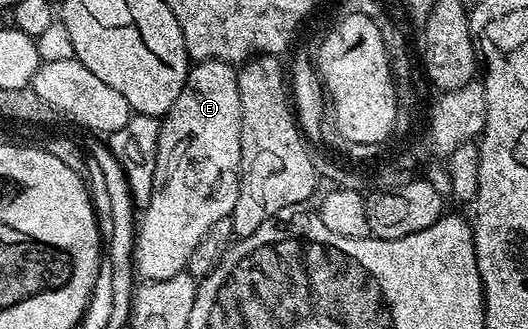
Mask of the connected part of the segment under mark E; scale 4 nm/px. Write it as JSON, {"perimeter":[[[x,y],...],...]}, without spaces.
{"perimeter":[[[219,59],[195,62],[186,72],[184,90],[180,97],[176,97],[172,109],[161,120],[161,125],[152,201],[148,201],[148,209],[141,216],[134,237],[134,270],[146,281],[164,281],[168,277],[183,274],[188,257],[192,257],[192,249],[196,249],[204,233],[208,233],[216,221],[233,216],[242,180],[242,102],[235,64]]]}

